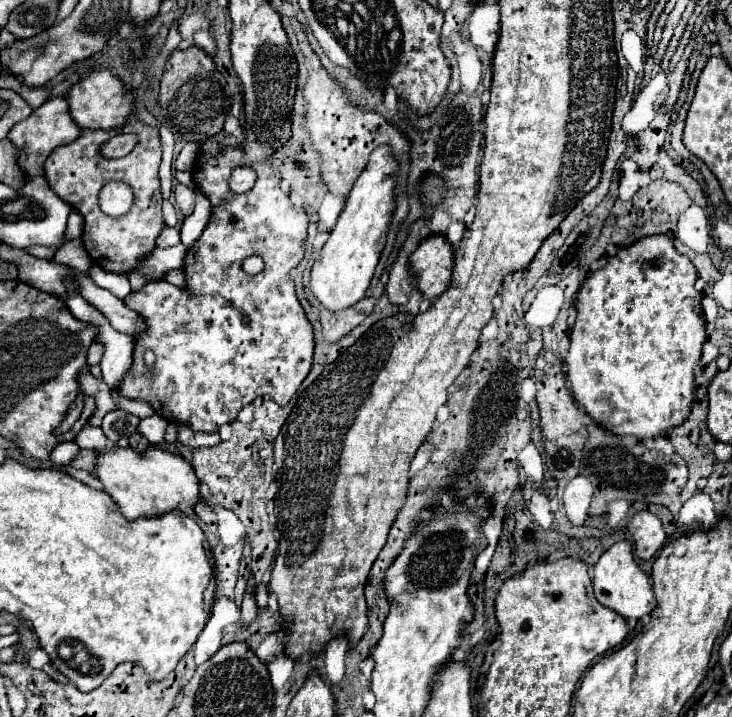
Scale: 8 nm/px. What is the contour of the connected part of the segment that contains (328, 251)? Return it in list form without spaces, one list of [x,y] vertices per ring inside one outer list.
[[[379,147],[379,151],[371,155],[371,163],[367,163],[363,175],[359,175],[351,193],[347,195],[339,221],[333,227],[329,241],[323,245],[319,257],[311,267],[309,289],[317,297],[317,301],[333,313],[355,305],[367,293],[381,251],[385,247],[385,235],[395,207],[393,203],[395,173],[397,161],[387,151],[387,147]]]

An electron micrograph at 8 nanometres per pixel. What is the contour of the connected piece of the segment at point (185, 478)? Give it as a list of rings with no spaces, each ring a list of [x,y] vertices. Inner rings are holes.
[[[119,447],[99,453],[95,475],[101,479],[105,491],[119,505],[123,517],[127,517],[129,521],[135,521],[139,517],[165,515],[169,511],[193,509],[199,501],[199,479],[191,463],[159,447],[149,447],[145,455],[139,455],[131,447]]]

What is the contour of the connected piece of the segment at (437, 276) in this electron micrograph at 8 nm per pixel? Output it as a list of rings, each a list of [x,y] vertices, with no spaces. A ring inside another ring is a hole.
[[[445,235],[425,237],[409,261],[425,299],[433,301],[449,289],[453,277],[453,245]]]

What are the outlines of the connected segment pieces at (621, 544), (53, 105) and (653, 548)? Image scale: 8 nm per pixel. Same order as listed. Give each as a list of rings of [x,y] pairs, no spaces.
[[[617,541],[609,547],[593,567],[593,591],[601,605],[617,611],[625,619],[641,619],[651,613],[657,605],[649,577],[641,571],[641,567],[633,559],[633,547],[629,541]]]
[[[55,97],[45,101],[39,109],[35,109],[27,119],[19,121],[9,133],[7,139],[15,145],[15,149],[21,153],[23,151],[23,161],[21,161],[21,169],[33,177],[33,175],[43,175],[43,163],[49,157],[49,153],[59,147],[59,145],[67,145],[71,143],[75,137],[79,137],[79,127],[73,119],[69,119],[69,111],[67,111],[67,101],[63,97]]]
[[[639,511],[631,519],[627,529],[635,541],[635,553],[639,559],[651,559],[661,549],[667,537],[661,527],[661,521],[649,511]]]

